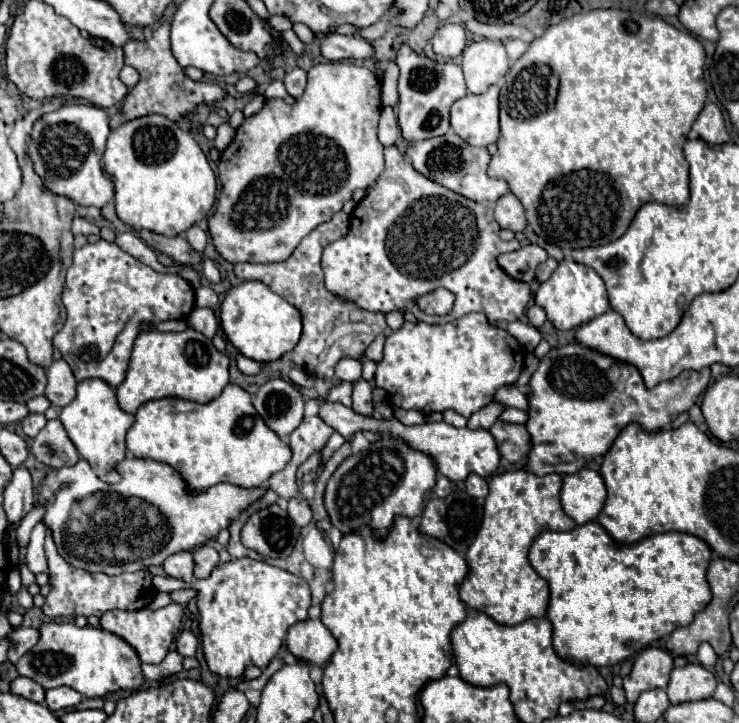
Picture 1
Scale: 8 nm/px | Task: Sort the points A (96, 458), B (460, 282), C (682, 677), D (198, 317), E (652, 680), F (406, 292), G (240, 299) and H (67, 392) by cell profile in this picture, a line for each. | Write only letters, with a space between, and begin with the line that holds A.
A
B F
C
D
E
G
H

